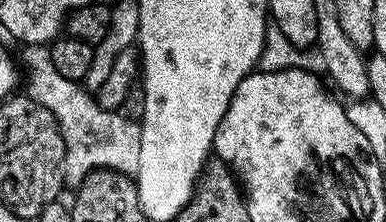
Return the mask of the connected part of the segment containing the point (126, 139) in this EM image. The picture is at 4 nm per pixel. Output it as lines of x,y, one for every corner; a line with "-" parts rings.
24,45
22,51
24,51
24,65
22,61
22,69
26,71
26,89
24,89
25,94
34,99
35,102
42,104
42,107
46,107
51,114
54,115
55,121
59,125
59,130
62,131
63,137
63,145
66,147
66,155
63,157
63,179
64,184
67,188
77,189
83,183
85,178
88,177
89,173
91,173
95,169
113,169
118,173
124,173
128,176
135,176
135,173
138,171
139,164
139,156
141,154
141,129
140,124
137,120
133,118
127,117
127,115
121,113
119,110
105,110
101,108
99,104
95,102
95,100
91,97
89,90
85,89
83,84
76,82
74,80
70,80
64,78
63,75
59,74
57,70
55,70
54,66
51,63
43,63
44,65
36,65
36,57
41,57
41,59
47,58
48,56
48,45

